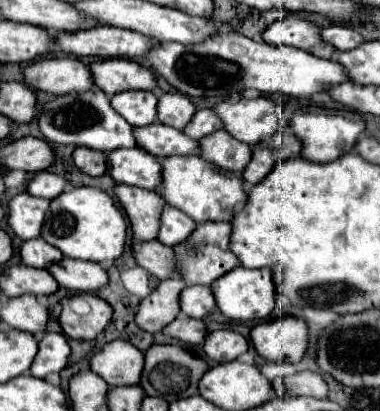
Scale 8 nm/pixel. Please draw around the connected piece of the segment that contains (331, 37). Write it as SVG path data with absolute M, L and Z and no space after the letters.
M330 25L330 27L324 27L320 31L320 37L326 43L332 43L338 51L350 51L350 49L358 47L364 41L362 35L354 27L348 27L348 25Z

